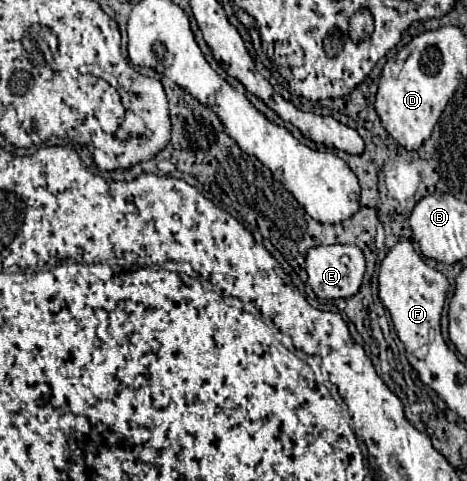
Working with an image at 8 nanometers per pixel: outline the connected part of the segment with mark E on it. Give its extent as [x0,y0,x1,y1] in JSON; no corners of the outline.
[306,245,366,299]

